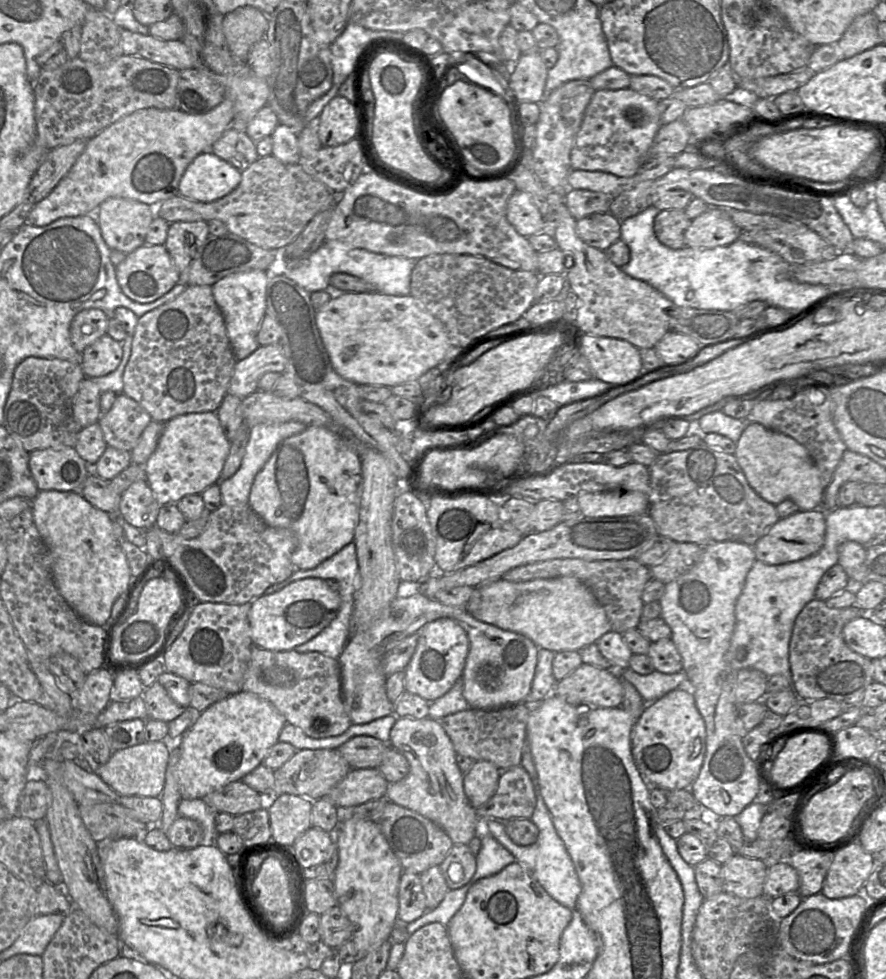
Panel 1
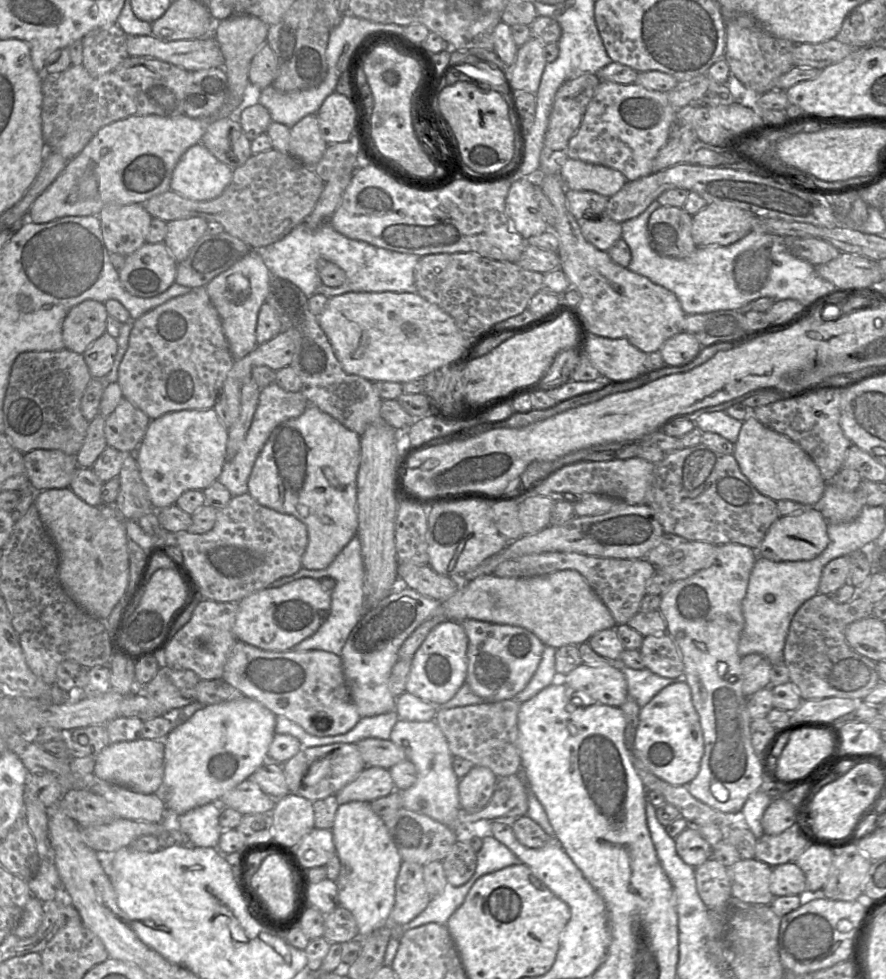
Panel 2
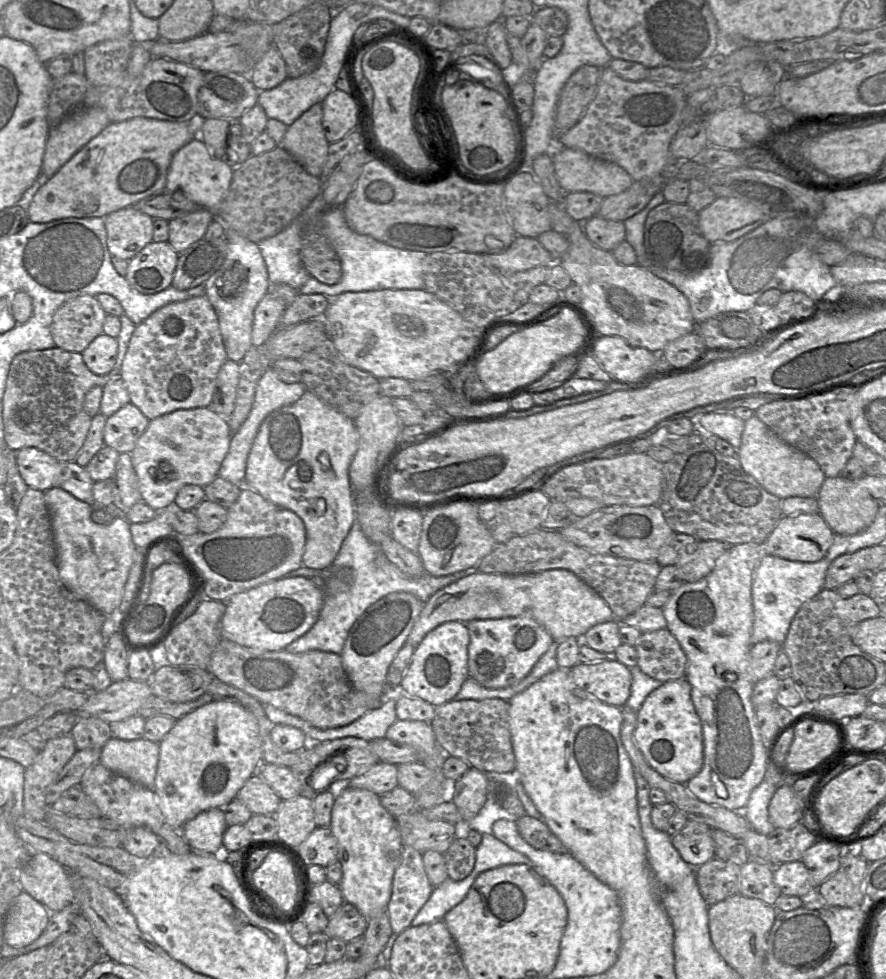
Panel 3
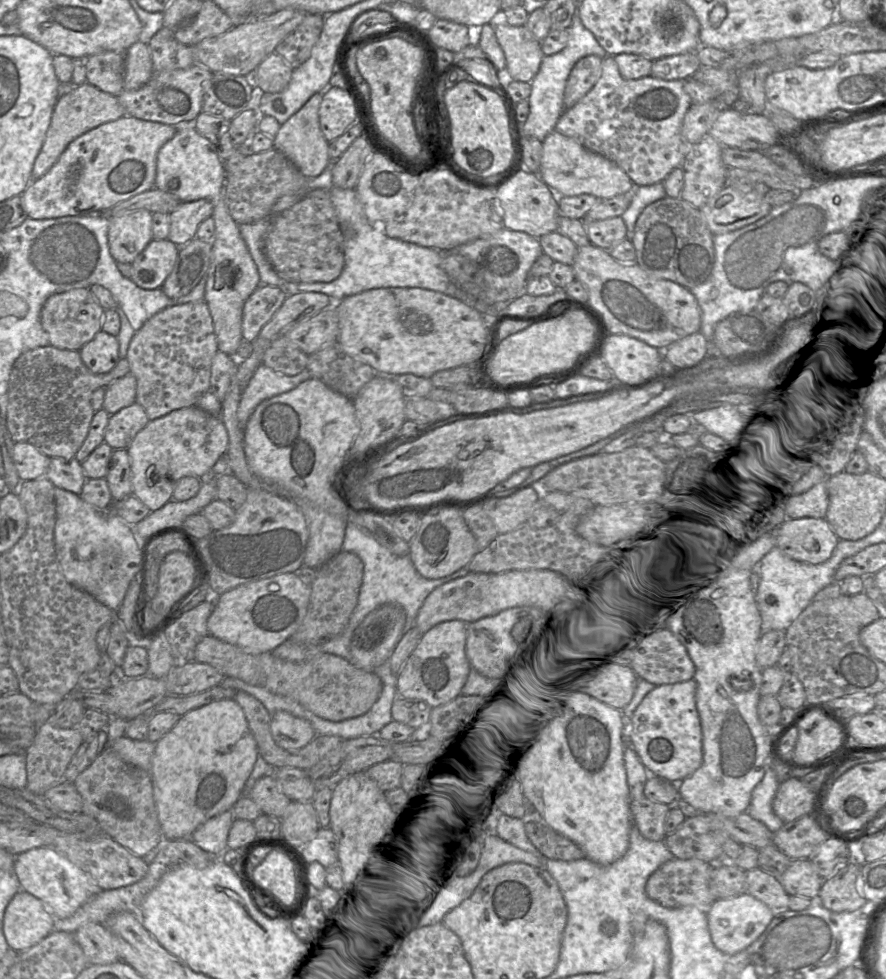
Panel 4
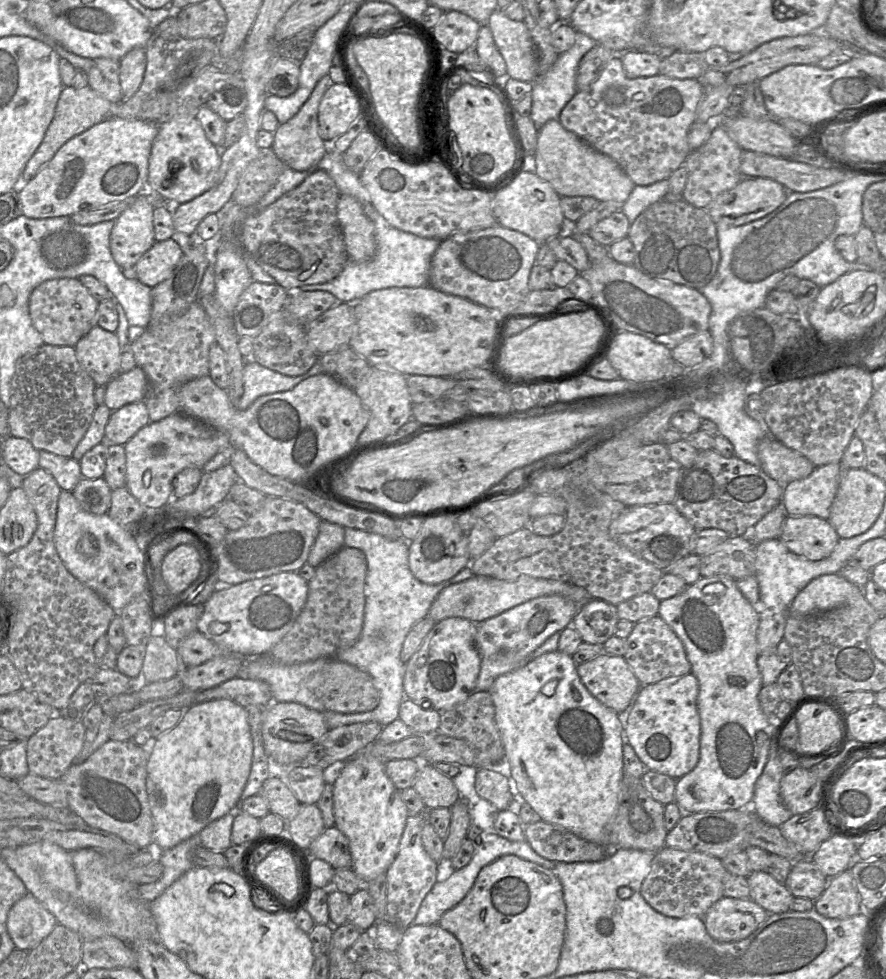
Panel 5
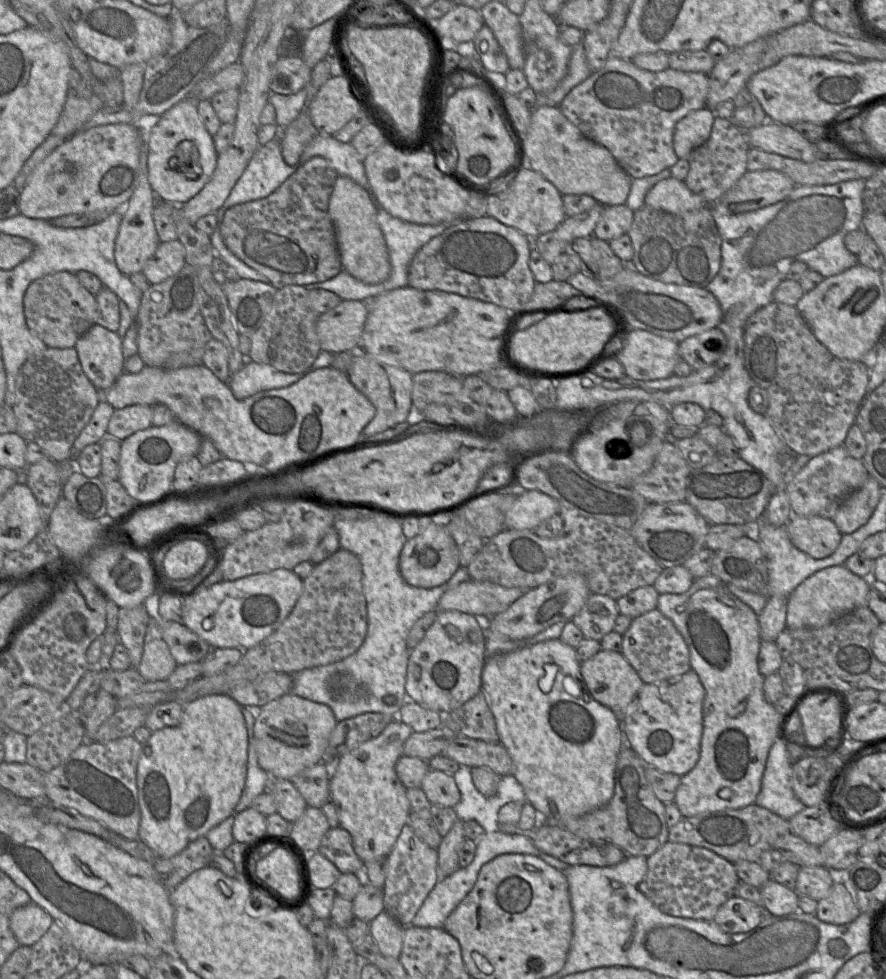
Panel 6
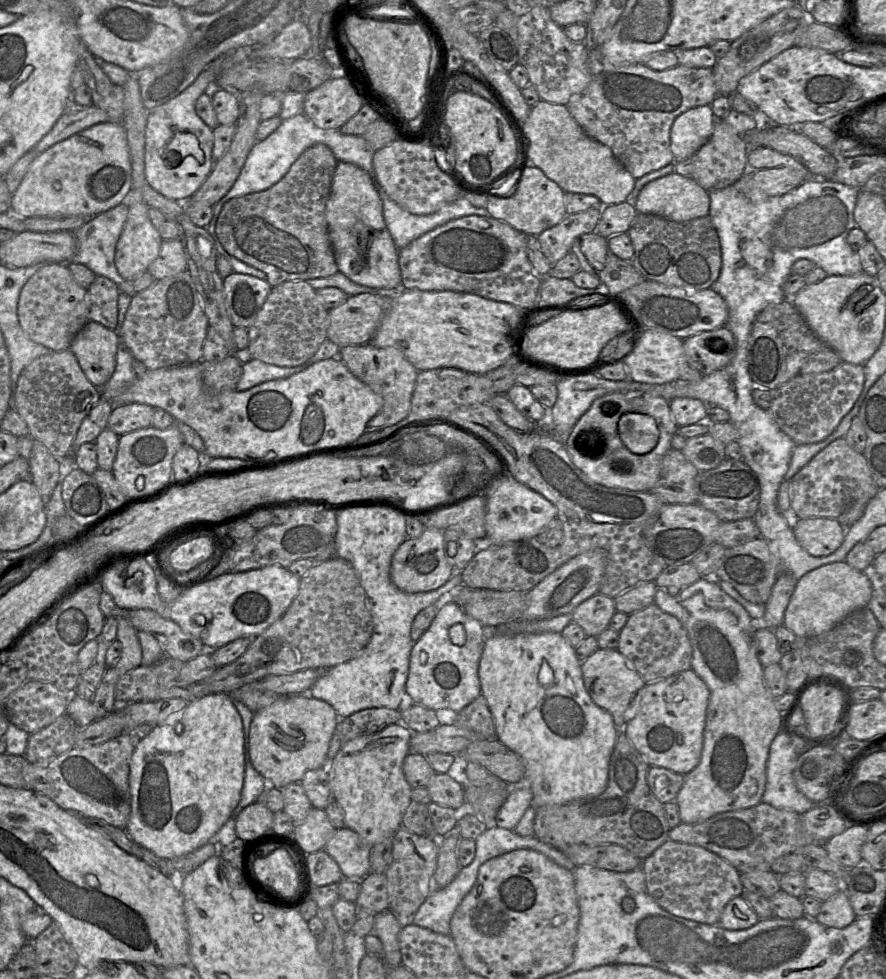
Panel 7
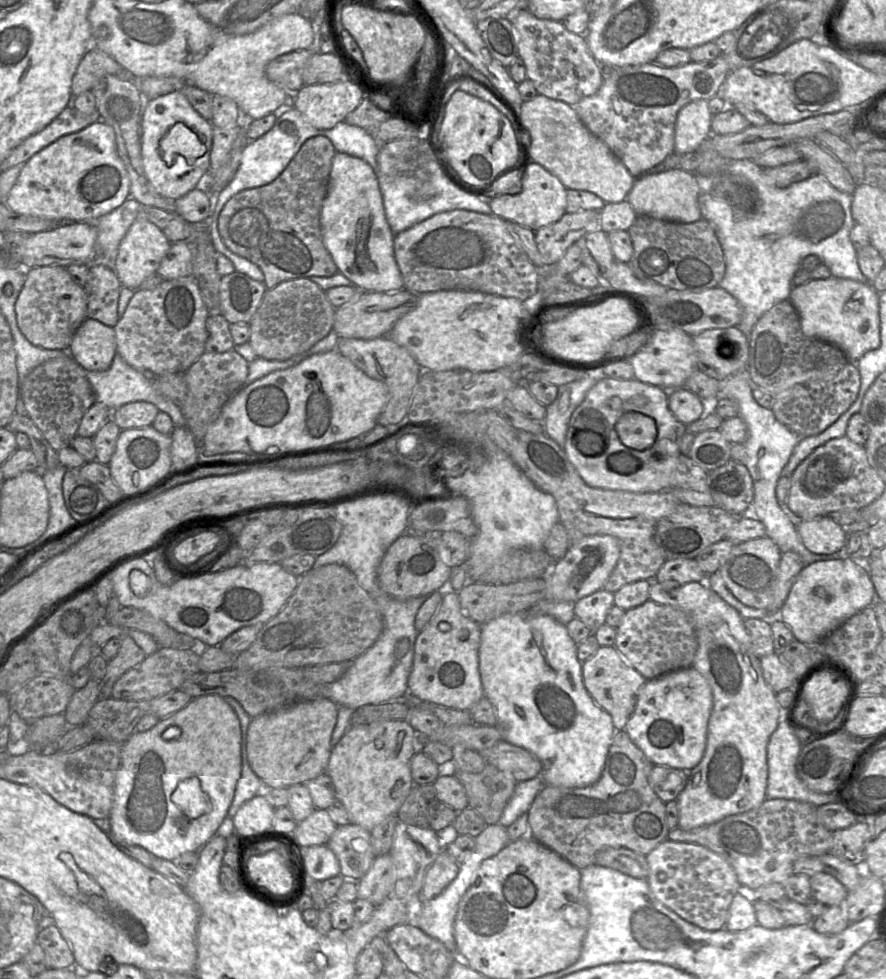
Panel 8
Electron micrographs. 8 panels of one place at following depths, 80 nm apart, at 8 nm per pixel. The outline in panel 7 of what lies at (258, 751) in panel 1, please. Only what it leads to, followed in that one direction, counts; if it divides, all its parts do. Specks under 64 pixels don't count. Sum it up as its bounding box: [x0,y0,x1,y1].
[125,693,244,858]

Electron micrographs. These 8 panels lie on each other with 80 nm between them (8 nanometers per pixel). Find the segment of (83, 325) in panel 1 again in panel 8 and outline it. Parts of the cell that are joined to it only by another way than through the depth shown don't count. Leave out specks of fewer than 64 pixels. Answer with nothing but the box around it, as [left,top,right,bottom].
[15,265,87,351]

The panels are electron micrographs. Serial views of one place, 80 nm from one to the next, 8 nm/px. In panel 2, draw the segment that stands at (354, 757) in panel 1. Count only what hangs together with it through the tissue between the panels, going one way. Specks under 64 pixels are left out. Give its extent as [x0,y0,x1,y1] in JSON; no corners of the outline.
[356,738,407,769]

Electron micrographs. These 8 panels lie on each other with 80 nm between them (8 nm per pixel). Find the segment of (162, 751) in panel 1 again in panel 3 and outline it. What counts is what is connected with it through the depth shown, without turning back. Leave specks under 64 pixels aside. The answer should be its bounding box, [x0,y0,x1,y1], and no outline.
[99,737,159,790]

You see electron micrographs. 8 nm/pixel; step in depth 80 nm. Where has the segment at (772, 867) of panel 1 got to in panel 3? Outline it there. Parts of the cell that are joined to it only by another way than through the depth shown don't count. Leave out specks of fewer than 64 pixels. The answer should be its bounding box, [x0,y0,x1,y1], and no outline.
[773,860,817,897]

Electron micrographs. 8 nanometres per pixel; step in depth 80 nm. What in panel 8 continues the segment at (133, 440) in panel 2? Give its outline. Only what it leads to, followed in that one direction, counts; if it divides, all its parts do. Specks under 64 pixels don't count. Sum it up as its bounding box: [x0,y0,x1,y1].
[112,402,159,429]

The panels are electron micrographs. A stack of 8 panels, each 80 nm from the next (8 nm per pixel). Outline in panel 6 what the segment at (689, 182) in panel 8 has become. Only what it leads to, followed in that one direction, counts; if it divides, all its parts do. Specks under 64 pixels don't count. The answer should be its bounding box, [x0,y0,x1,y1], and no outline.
[645,177,706,214]

